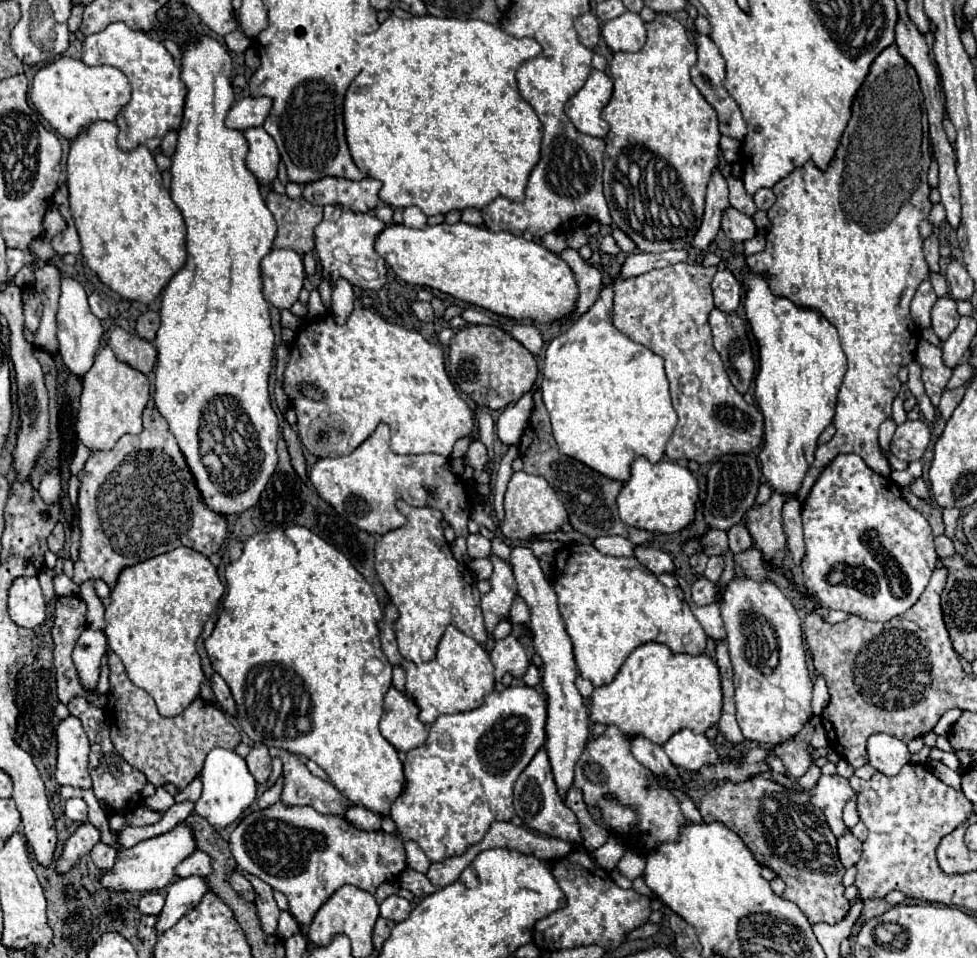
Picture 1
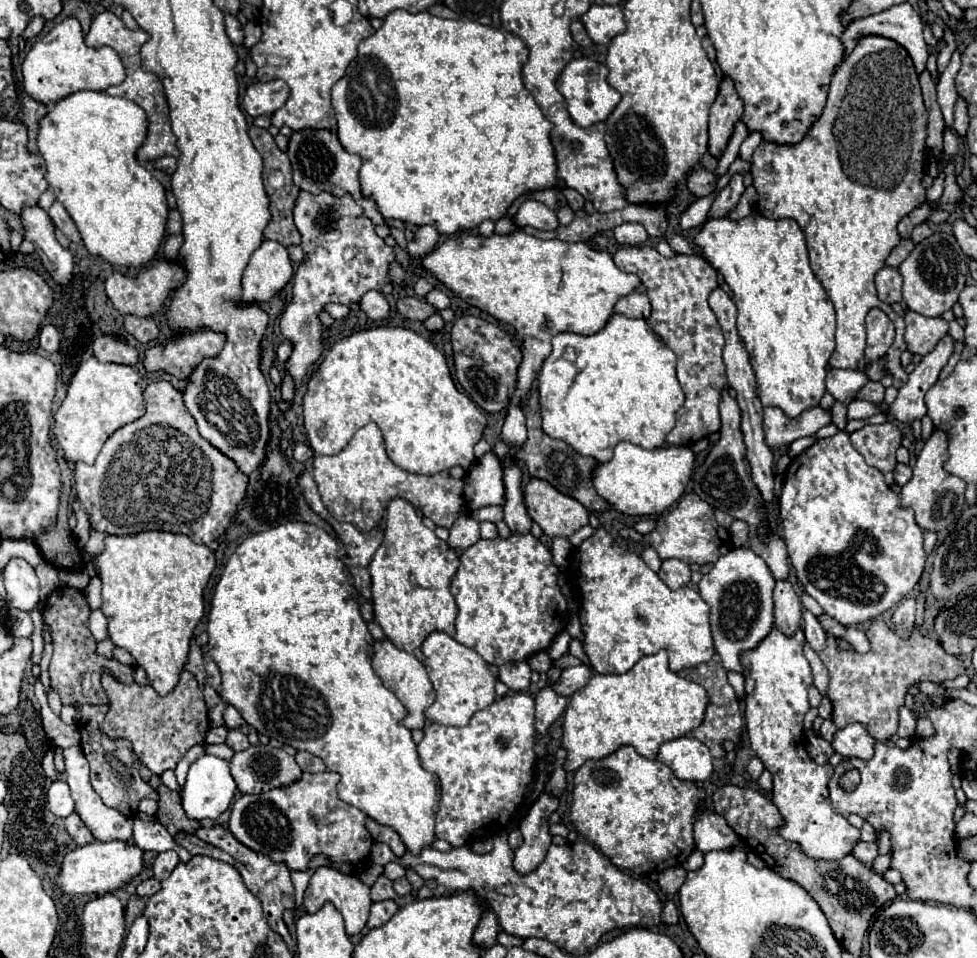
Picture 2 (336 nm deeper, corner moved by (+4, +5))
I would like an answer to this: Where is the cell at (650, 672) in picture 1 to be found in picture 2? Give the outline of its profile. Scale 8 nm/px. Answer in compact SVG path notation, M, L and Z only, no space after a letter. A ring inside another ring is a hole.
M663 650L643 656L625 674L593 674L587 686L571 696L565 710L565 770L577 770L589 758L605 758L621 746L633 746L641 756L653 760L663 742L681 738L703 722L707 704L709 694L705 694L705 688L675 674Z

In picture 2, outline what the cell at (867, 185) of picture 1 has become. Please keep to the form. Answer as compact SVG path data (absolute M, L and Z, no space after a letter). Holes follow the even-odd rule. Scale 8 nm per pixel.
M865 36L837 68L831 80L825 110L805 140L795 146L763 142L757 146L751 158L753 186L759 194L757 212L765 218L791 218L799 224L807 240L811 270L835 306L837 348L829 360L829 366L865 372L873 382L879 382L885 374L891 374L895 388L901 388L907 382L907 372L899 364L899 356L907 348L903 340L905 322L903 316L895 314L889 304L877 298L875 274L885 268L887 256L901 242L897 230L899 220L925 202L925 188L921 186L921 176L925 172L925 130L927 110L921 98L919 76L907 50L889 38ZM871 308L887 310L897 328L893 346L887 350L885 358L875 362L865 360L865 314Z

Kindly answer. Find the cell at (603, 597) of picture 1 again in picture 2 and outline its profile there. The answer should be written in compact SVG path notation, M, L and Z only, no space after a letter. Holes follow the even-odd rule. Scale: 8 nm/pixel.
M597 528L595 534L577 548L571 576L581 592L579 622L583 630L583 650L595 672L625 674L641 656L657 654L659 650L667 650L669 668L679 672L683 668L707 662L715 654L709 628L709 604L699 596L699 592L689 586L679 590L667 588L657 572L645 566L635 552L629 552L625 546L621 546L605 528Z

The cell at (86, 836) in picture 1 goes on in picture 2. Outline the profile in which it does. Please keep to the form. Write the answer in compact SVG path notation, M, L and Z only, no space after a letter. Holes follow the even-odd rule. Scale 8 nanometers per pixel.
M81 706L81 718L77 722L79 734L81 734L81 748L85 752L85 758L91 764L91 786L101 796L103 804L109 808L119 810L125 816L137 816L137 804L141 798L153 798L157 800L157 792L145 784L139 776L139 760L133 754L129 740L111 740L103 730L101 722L107 714L107 706Z

